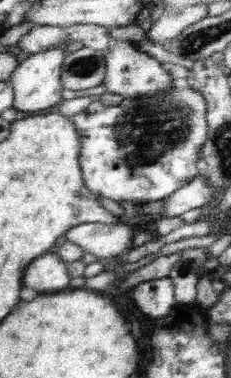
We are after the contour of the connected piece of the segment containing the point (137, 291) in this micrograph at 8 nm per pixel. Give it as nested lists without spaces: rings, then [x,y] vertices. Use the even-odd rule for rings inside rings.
[[[171,276],[139,283],[133,288],[131,296],[140,311],[152,320],[165,316],[177,304]]]

